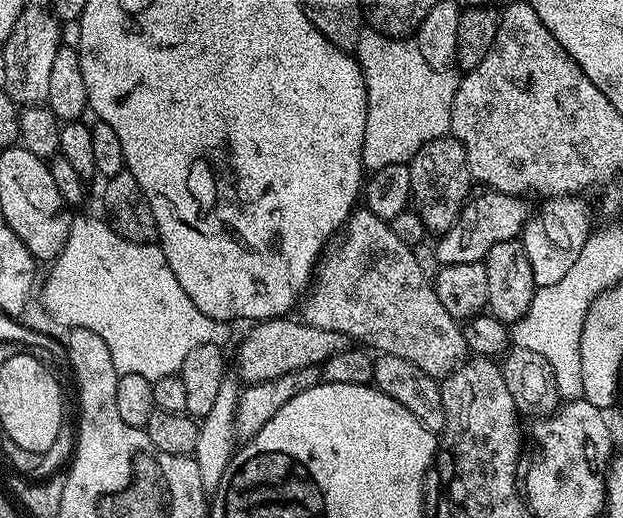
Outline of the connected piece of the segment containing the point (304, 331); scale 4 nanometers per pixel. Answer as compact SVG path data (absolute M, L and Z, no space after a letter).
M282 317L279 319L262 319L245 335L245 340L237 347L236 378L242 384L271 381L271 377L283 377L283 373L291 373L294 369L320 367L335 353L348 351L351 340L342 332L331 329L316 328L300 318Z

